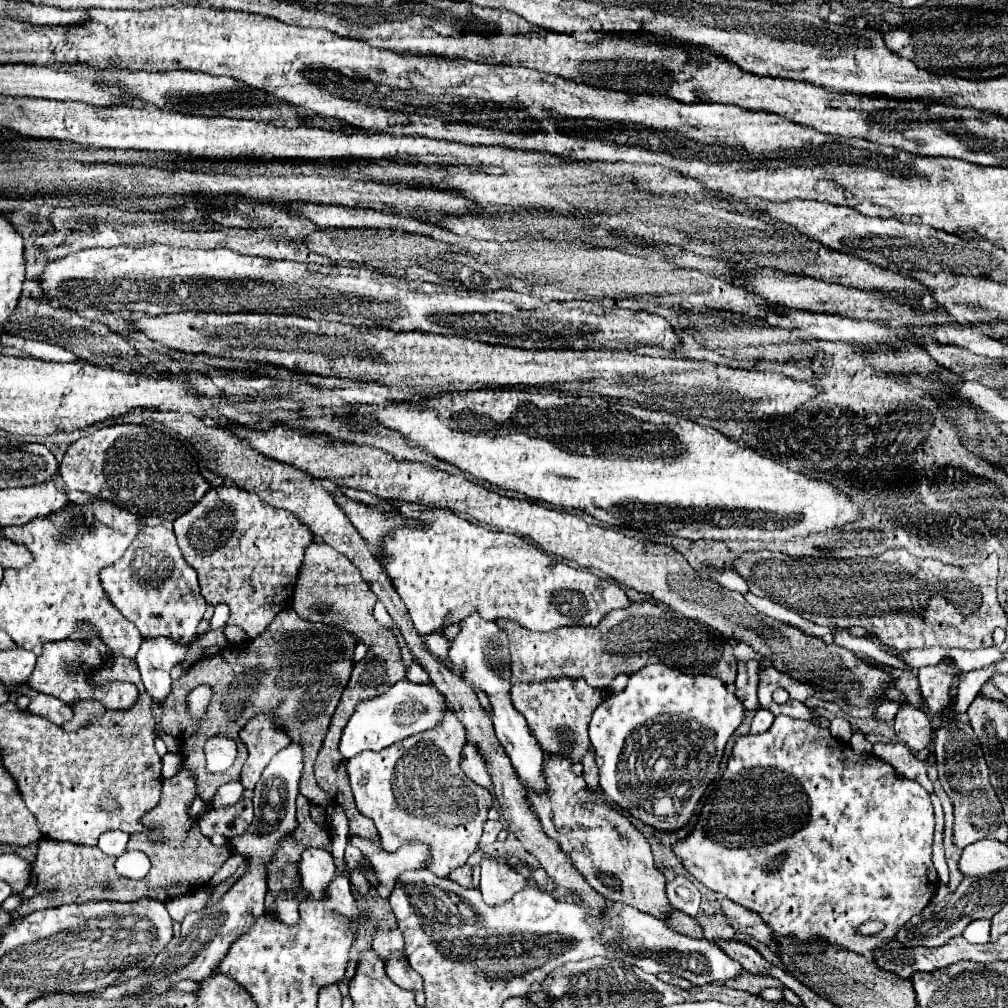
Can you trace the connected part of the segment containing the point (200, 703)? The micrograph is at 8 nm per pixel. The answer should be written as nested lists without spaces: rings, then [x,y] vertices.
[[[197,685],[195,689],[191,689],[187,695],[187,715],[193,721],[205,719],[211,697],[213,697],[213,689],[209,685]]]

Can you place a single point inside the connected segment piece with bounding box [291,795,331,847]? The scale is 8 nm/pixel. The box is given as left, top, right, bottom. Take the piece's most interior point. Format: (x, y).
(308, 834)

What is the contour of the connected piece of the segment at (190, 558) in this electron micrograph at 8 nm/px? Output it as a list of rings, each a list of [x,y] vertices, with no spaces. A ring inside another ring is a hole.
[[[233,483],[211,487],[209,493],[193,505],[193,509],[175,519],[173,531],[177,535],[183,559],[197,571],[205,601],[213,605],[227,603],[231,609],[229,625],[241,625],[249,639],[263,633],[279,611],[291,607],[293,585],[297,581],[303,553],[313,543],[313,533],[309,533],[309,529],[293,517],[293,513],[265,505],[265,501],[257,495],[245,493],[245,489]]]

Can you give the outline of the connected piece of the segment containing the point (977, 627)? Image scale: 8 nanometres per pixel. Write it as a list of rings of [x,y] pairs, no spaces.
[[[889,549],[877,557],[835,559],[835,557],[789,557],[775,551],[745,551],[733,561],[735,571],[747,581],[749,591],[775,599],[783,607],[801,613],[817,625],[825,627],[851,627],[861,625],[875,633],[883,643],[897,649],[925,649],[925,647],[951,647],[980,649],[993,645],[993,631],[1007,627],[1007,617],[997,601],[997,553],[991,553],[981,565],[953,567],[937,559],[917,559],[905,549]]]

